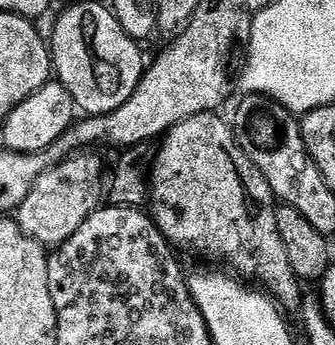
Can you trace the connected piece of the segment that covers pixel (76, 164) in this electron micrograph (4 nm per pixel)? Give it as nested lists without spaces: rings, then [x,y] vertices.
[[[78,151],[51,164],[38,176],[24,203],[16,211],[16,220],[33,241],[38,241],[43,247],[57,247],[102,204],[102,161],[94,151]]]

